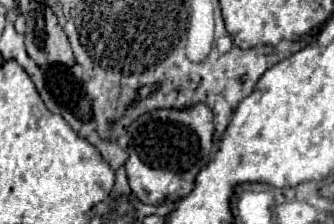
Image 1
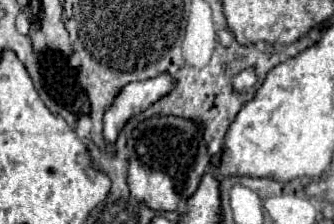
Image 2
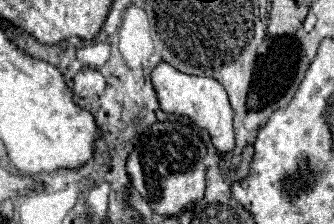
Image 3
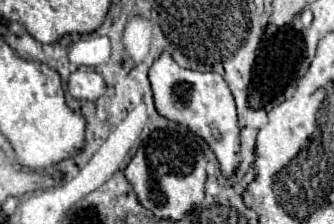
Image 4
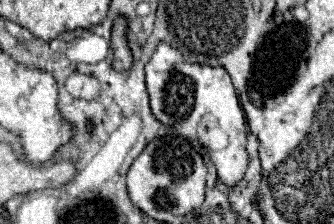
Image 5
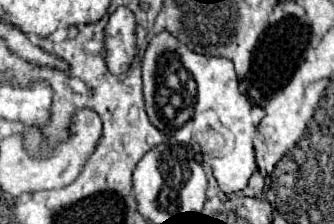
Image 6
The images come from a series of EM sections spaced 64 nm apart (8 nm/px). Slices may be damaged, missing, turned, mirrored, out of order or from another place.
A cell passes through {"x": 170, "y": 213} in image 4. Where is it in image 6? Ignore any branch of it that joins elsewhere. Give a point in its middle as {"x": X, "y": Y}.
{"x": 171, "y": 187}

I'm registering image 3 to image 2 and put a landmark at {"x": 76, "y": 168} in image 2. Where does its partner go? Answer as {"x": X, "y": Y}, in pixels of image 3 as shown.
{"x": 257, "y": 168}

